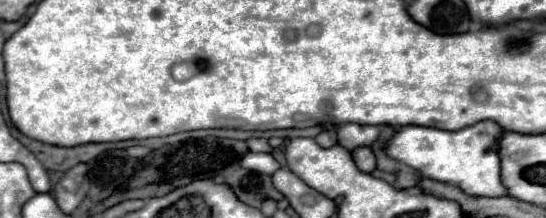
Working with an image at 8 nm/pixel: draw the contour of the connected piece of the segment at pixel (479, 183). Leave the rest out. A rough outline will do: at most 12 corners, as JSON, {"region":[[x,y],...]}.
{"region":[[407,125],[387,155],[469,195],[501,197],[501,127]]}

